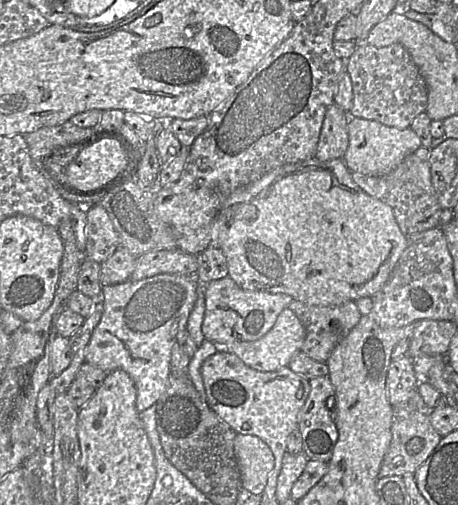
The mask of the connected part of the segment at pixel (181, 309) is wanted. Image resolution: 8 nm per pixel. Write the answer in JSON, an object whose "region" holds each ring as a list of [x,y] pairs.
{"region":[[[160,274],[139,281],[126,281],[102,288],[103,315],[86,348],[86,362],[106,373],[124,370],[135,382],[141,412],[156,405],[169,387],[171,352],[179,332],[184,331],[197,300],[198,279],[181,274]]]}

